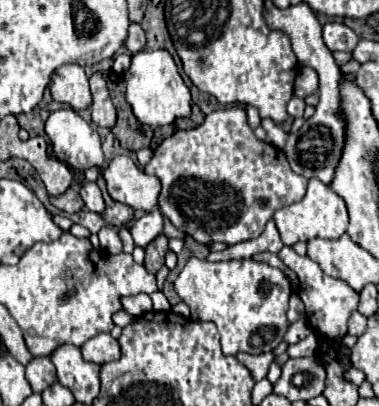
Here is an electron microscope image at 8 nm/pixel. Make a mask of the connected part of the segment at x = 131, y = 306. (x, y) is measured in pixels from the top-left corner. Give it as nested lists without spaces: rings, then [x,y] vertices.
[[[136,294],[124,298],[124,310],[130,312],[134,318],[140,318],[146,312],[152,312],[152,300],[148,294]]]

